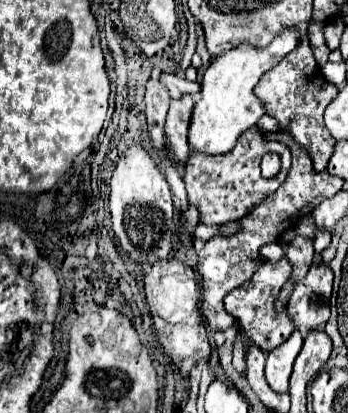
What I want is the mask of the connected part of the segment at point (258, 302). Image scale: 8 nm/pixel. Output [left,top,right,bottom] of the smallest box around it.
[224,257,294,373]

